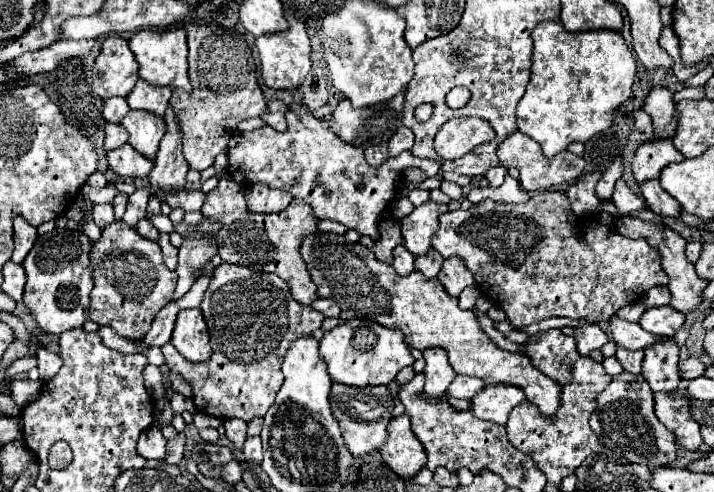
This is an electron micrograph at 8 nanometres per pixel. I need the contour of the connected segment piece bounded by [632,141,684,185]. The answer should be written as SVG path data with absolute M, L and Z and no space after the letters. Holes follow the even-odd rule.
M666 141L668 145L664 149L654 149L652 151L652 143L644 143L640 147L640 151L636 151L636 157L632 161L632 171L636 177L636 183L640 185L642 181L650 181L650 179L658 179L662 169L670 163L682 161L684 157L678 153L678 149L674 149L674 145L670 141ZM648 145L648 147L646 147ZM648 149L648 151L646 151Z

